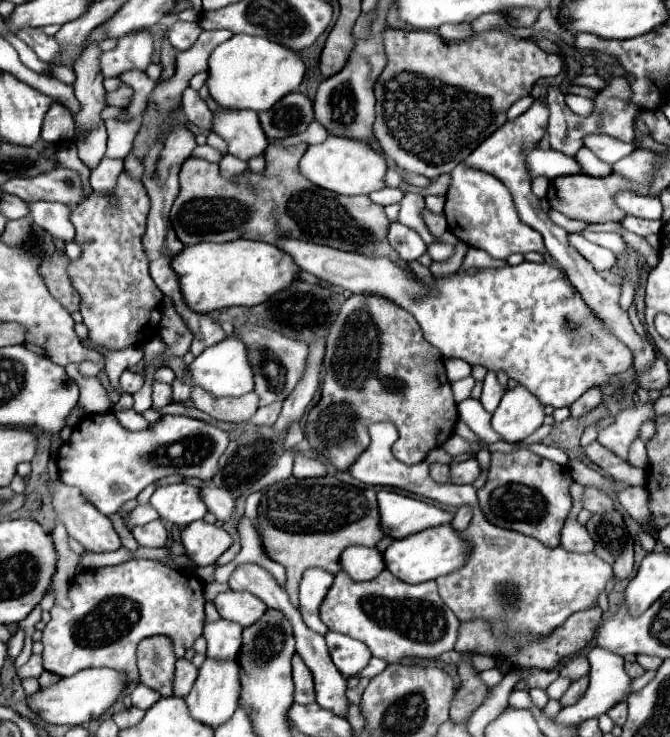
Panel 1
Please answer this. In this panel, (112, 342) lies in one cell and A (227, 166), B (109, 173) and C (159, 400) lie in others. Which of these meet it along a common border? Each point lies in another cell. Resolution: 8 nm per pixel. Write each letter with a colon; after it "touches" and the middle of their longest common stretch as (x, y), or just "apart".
A: apart
B: touches (113, 187)
C: apart

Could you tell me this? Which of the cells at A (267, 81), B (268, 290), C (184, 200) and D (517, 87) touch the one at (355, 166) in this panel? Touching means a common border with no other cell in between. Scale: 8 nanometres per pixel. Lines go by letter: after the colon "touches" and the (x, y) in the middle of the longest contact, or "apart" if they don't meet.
A: apart
B: apart
C: touches (320, 186)
D: touches (383, 154)

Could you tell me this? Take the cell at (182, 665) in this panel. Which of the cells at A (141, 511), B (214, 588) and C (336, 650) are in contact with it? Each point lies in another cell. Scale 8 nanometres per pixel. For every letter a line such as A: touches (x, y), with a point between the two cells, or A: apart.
A: apart
B: apart
C: apart

